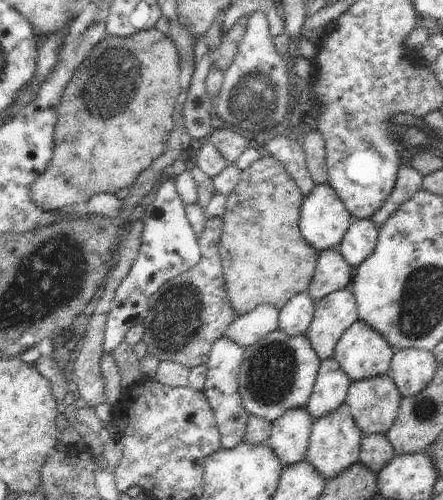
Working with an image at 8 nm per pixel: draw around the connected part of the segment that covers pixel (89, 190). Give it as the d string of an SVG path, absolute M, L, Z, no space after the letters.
M155 28L135 33L127 38L106 35L104 39L101 39L101 42L98 42L93 47L89 56L82 62L82 66L75 71L67 88L64 90L54 128L53 156L48 162L45 172L42 172L31 185L31 198L40 209L52 211L65 208L67 204L73 206L73 204L86 203L93 195L99 193L113 193L115 195L125 187L131 188L132 184L138 179L139 174L149 168L169 148L170 141L167 138L176 128L173 121L173 112L179 108L183 97L183 89L179 86L179 61L179 54L171 37L164 35Z

